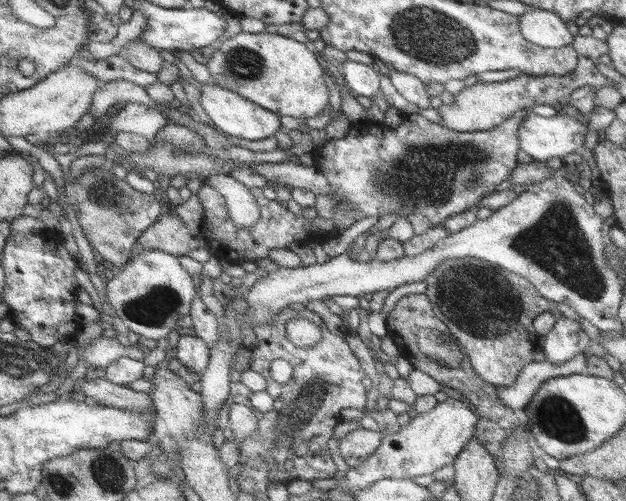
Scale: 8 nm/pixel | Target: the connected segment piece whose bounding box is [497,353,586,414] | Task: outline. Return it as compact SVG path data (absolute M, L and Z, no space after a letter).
M580 353L564 364L552 364L548 361L525 364L509 387L498 388L498 399L504 407L510 408L515 414L522 414L532 401L532 394L541 387L541 384L558 376L584 372L585 360L584 354Z

